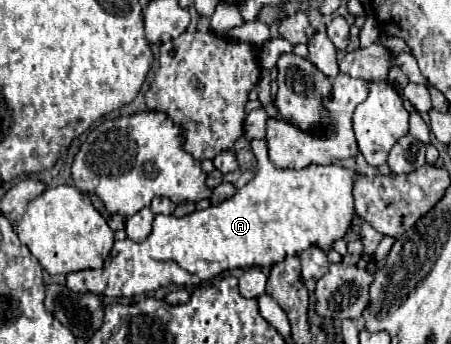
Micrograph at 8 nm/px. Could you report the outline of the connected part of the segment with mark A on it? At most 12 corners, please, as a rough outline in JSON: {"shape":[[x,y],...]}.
{"shape":[[281,170],[257,174],[143,242],[67,274],[67,288],[131,298],[273,266],[353,218],[353,174]]}

